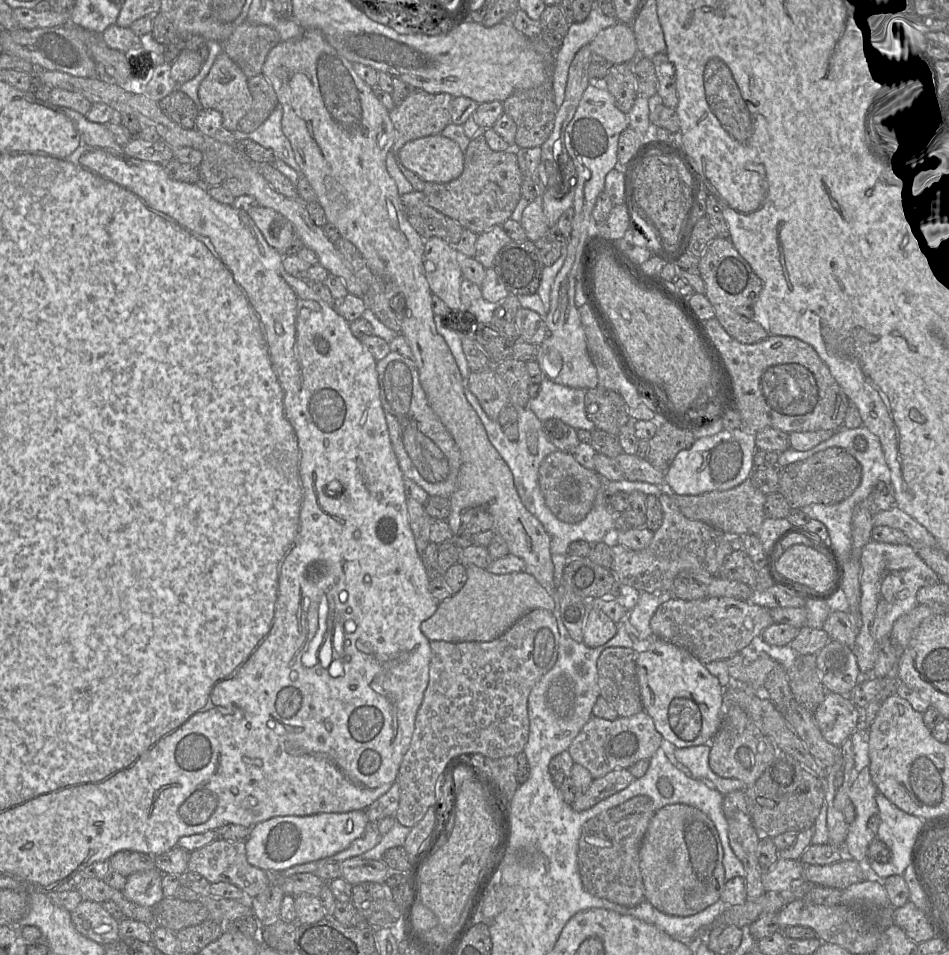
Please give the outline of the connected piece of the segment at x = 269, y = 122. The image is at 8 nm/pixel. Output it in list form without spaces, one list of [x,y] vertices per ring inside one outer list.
[[[277,105],[268,119],[255,131],[243,133],[235,130],[233,135],[237,140],[250,139],[263,147],[270,148],[273,150],[276,159],[285,162],[300,173],[300,167],[295,160],[291,144],[282,131],[281,120],[282,108]]]

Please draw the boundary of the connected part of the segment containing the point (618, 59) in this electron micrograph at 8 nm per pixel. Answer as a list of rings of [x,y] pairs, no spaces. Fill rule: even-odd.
[[[619,22],[601,30],[589,43],[592,53],[612,64],[633,61],[638,57],[635,34],[630,25]]]

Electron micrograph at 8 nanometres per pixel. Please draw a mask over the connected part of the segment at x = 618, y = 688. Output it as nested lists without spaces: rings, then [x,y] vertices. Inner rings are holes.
[[[610,647],[597,660],[598,686],[604,698],[620,717],[643,711],[637,680],[638,652],[633,648]]]

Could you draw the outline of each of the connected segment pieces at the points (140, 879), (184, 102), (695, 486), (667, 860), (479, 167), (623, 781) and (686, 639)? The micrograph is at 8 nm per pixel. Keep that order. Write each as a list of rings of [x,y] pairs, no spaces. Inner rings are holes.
[[[156,868],[131,874],[127,877],[123,893],[131,902],[152,908],[164,898],[162,876]]]
[[[178,87],[156,103],[158,103],[161,111],[172,121],[184,128],[195,128],[196,119],[200,111],[193,100]]]
[[[743,428],[723,429],[714,435],[698,438],[690,448],[677,453],[665,471],[662,490],[678,495],[699,495],[731,489],[750,478],[756,449],[755,433]]]
[[[686,804],[662,807],[651,818],[639,850],[645,900],[660,912],[695,915],[720,900],[726,884],[723,847],[712,820]]]
[[[480,132],[470,139],[464,152],[462,174],[447,183],[427,182],[423,193],[431,207],[452,218],[464,229],[481,234],[511,218],[522,197],[522,181],[516,149],[494,151]]]
[[[616,769],[605,776],[593,779],[589,789],[571,804],[576,812],[587,810],[600,801],[625,789],[635,778],[628,769]]]
[[[712,597],[699,600],[671,598],[662,603],[650,620],[653,638],[684,648],[703,664],[726,660],[774,623],[769,609],[748,600]]]

